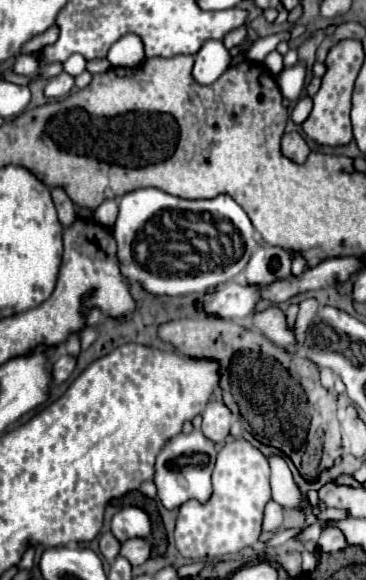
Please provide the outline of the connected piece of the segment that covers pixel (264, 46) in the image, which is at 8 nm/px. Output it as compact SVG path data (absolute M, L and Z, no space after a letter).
M290 26L290 30L287 32L258 39L249 49L247 58L250 61L262 62L271 51L276 49L280 41L288 41L290 39L290 32L293 28L294 26Z

